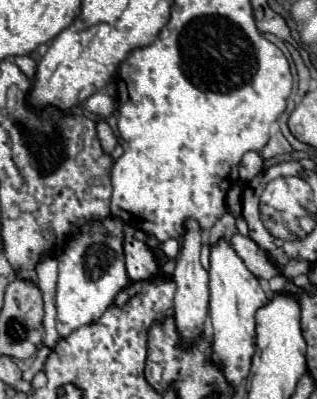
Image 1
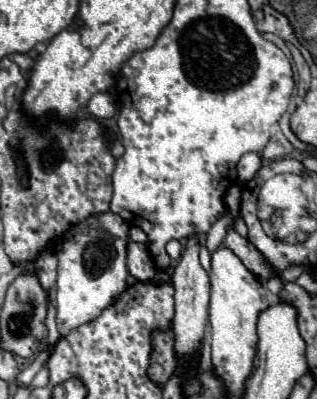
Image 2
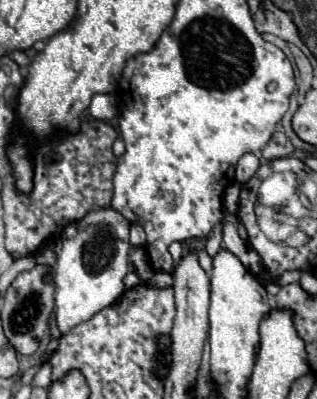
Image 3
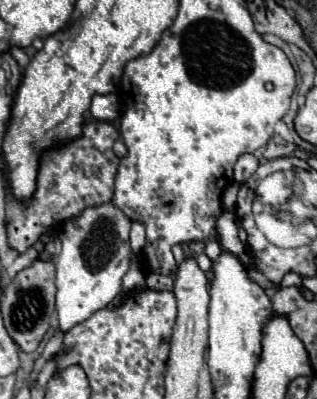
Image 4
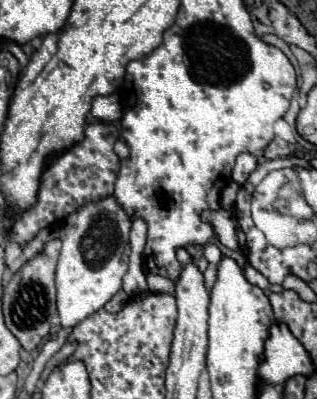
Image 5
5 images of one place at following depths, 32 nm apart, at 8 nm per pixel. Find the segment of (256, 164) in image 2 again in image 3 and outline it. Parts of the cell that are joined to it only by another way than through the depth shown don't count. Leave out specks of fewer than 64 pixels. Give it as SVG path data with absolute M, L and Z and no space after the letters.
M244 154L236 164L236 180L240 184L246 184L254 176L258 166L260 166L260 162L258 162L256 154Z

